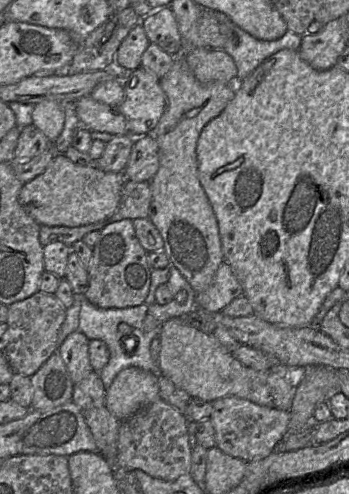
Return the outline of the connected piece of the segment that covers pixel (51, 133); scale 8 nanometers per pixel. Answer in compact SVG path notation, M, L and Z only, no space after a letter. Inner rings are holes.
M44 100L35 104L32 120L32 124L53 143L64 128L63 103L55 100Z

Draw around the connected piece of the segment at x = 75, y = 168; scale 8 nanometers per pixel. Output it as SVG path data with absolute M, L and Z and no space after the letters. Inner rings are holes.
M56 154L43 173L23 184L18 200L40 225L84 226L108 220L115 213L125 181L123 173L103 171L95 163L79 165Z

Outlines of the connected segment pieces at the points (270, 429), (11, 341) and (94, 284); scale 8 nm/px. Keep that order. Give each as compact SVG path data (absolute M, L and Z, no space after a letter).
M225 396L212 401L211 404L213 411L210 419L215 429L216 446L225 454L235 458L240 458L246 462L262 459L274 451L278 442L287 432L290 421L289 411L258 405L236 396Z
M40 290L8 306L8 329L3 352L15 373L31 377L58 350L58 334L65 318L66 308L57 297Z
M130 219L105 225L93 246L88 272L88 287L83 296L93 305L103 308L126 308L142 304L149 292L151 270L147 251L141 246Z

